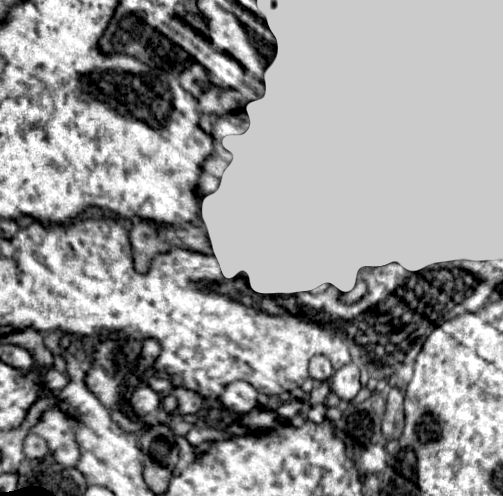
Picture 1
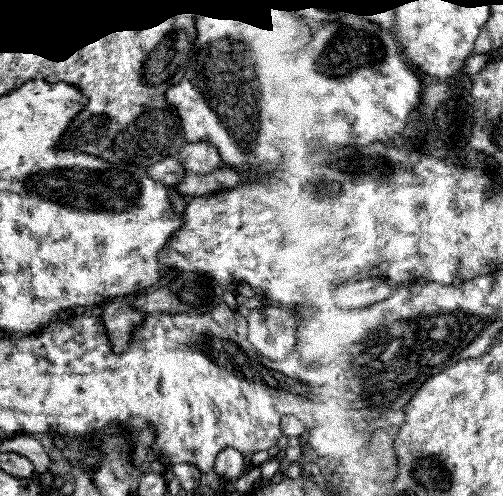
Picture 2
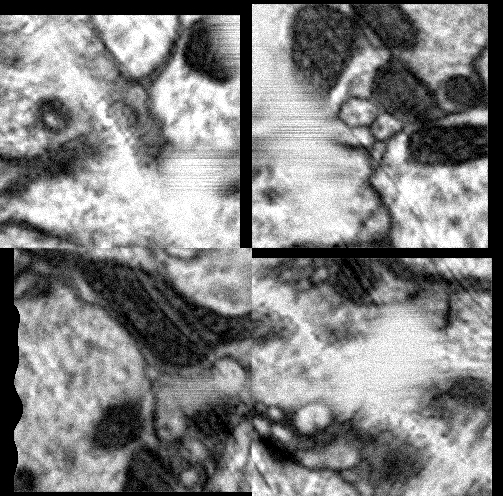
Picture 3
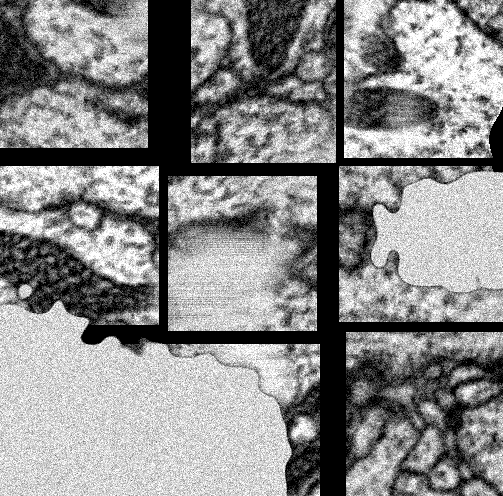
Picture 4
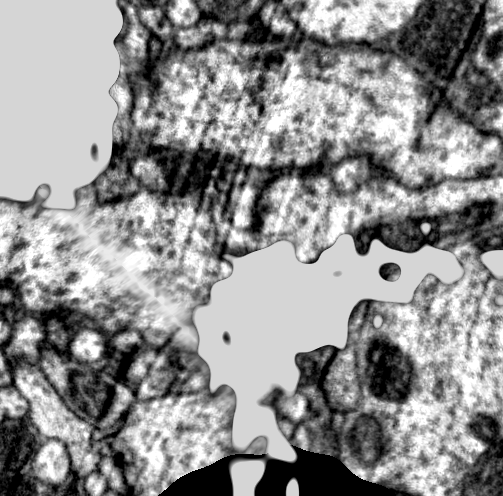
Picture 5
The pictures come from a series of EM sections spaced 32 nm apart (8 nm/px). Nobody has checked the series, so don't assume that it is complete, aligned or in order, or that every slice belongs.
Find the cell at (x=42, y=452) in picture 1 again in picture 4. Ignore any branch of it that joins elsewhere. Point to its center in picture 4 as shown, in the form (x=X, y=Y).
(x=444, y=476)

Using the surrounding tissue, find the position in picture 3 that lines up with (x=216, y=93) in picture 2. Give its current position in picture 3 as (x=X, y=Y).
(x=334, y=58)

